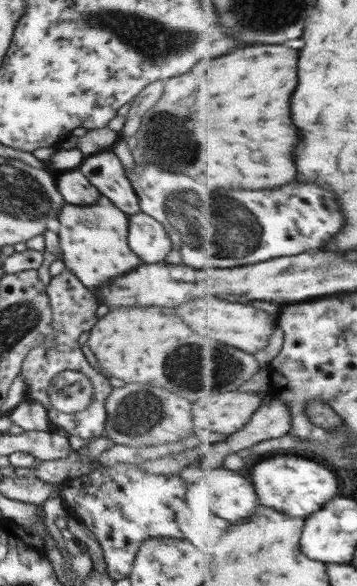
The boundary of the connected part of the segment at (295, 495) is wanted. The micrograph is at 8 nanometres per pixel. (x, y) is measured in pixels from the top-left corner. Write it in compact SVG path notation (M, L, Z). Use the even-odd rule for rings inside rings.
M275 456L267 458L251 468L251 482L255 482L254 487L259 500L263 506L271 506L279 512L291 514L291 516L309 516L311 512L317 512L325 502L329 502L337 490L339 482L337 476L313 460L307 458L297 458L297 456Z

